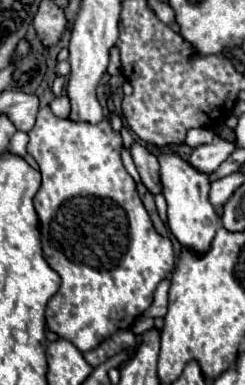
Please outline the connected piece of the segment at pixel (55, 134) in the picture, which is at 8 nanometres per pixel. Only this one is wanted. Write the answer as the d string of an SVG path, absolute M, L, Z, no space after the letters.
M42 106L28 136L26 150L38 162L42 174L40 190L34 196L42 252L48 266L62 278L58 292L48 300L46 322L50 330L86 352L92 350L100 338L116 334L116 330L130 330L134 320L148 310L156 286L174 270L174 248L168 238L154 230L150 216L138 198L136 184L122 164L122 136L112 130L108 120L98 124L72 122L68 118L56 118L48 106Z

